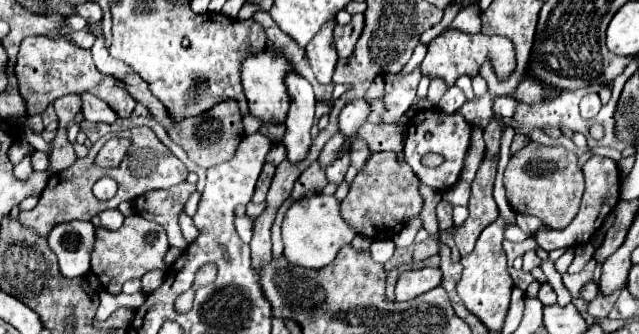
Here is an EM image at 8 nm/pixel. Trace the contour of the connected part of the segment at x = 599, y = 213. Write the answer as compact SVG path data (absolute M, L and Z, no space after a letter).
M590 157L584 165L582 165L582 173L586 179L586 191L582 197L582 205L580 211L576 215L576 219L562 231L540 231L536 235L536 241L542 249L546 251L554 251L554 249L566 249L572 245L584 245L592 239L592 235L600 229L600 225L604 223L606 215L618 205L618 197L620 197L620 171L614 159L610 157Z

